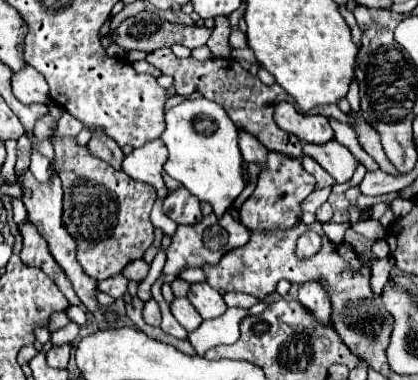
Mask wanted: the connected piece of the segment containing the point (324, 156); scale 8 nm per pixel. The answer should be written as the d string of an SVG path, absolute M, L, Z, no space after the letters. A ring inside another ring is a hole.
M336 140L330 144L304 144L304 154L314 158L330 176L336 178L338 184L348 182L358 168L358 160L352 152Z

